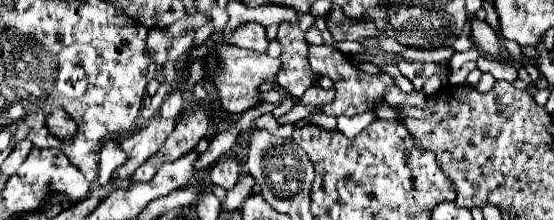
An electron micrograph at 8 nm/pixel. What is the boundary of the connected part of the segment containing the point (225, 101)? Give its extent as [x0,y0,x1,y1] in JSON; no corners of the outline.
[207,45,281,113]

